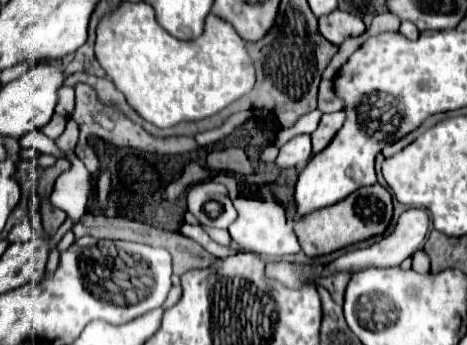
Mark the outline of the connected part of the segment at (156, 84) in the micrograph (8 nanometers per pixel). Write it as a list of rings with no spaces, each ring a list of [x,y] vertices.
[[[122,3],[114,13],[102,19],[96,37],[96,59],[116,89],[126,95],[126,101],[132,105],[132,109],[160,129],[174,127],[184,121],[212,117],[250,93],[256,83],[256,69],[246,51],[246,41],[242,41],[242,37],[226,21],[218,19],[216,15],[208,15],[206,31],[198,39],[180,41],[158,25],[154,9],[148,3]]]

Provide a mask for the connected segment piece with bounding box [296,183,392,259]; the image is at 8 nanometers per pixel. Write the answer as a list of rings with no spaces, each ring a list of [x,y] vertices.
[[[376,183],[370,187],[360,187],[358,191],[354,191],[354,195],[348,195],[342,203],[336,203],[326,211],[316,211],[314,215],[306,215],[304,219],[296,221],[296,235],[306,257],[314,259],[344,249],[348,245],[360,243],[364,239],[384,235],[390,223],[392,223],[392,195],[388,193],[388,189]]]

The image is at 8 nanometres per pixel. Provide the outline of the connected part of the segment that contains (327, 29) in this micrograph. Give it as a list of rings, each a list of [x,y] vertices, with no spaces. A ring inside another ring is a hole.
[[[334,11],[332,15],[326,15],[318,21],[320,21],[320,33],[334,45],[342,45],[344,39],[358,37],[366,31],[360,17],[344,11]]]

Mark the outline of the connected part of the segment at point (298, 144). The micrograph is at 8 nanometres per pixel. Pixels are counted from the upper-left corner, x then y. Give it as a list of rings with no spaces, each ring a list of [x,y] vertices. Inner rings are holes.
[[[298,135],[292,141],[288,141],[276,159],[276,165],[280,169],[294,167],[294,165],[304,165],[312,157],[312,141],[308,135]]]

